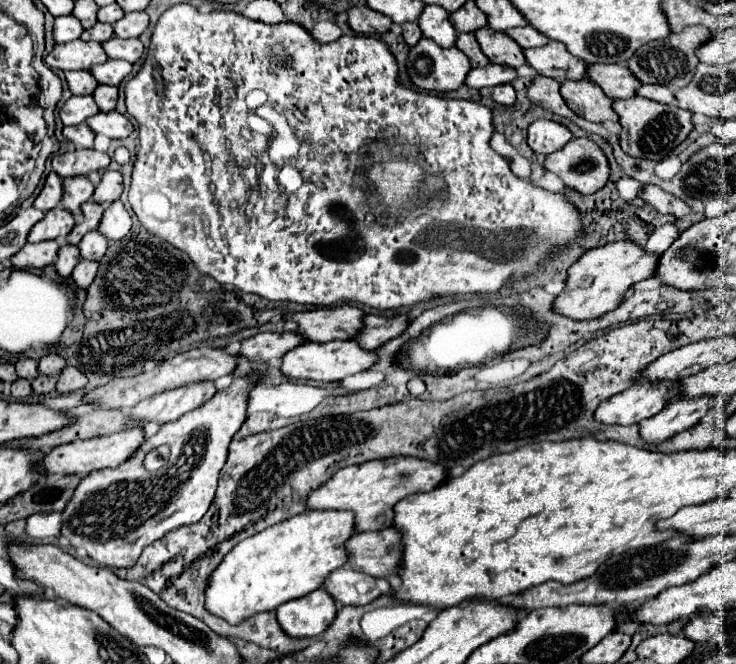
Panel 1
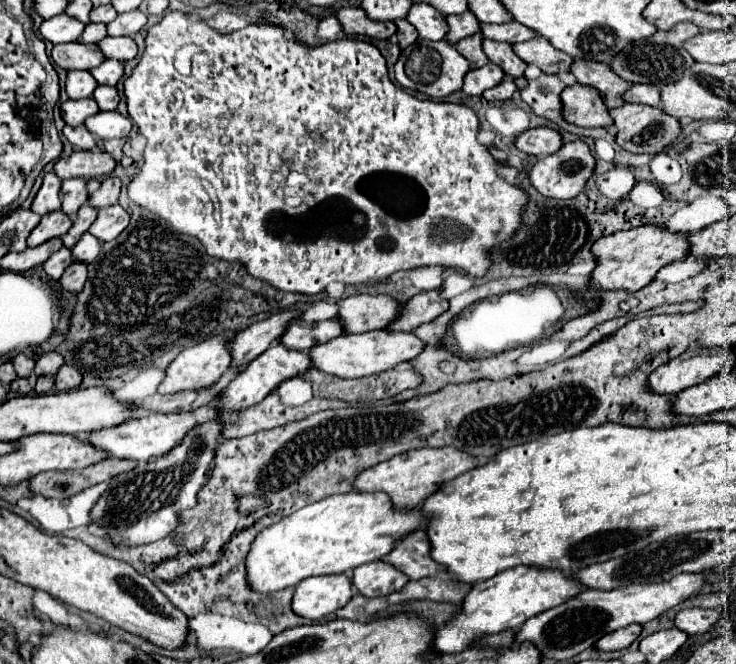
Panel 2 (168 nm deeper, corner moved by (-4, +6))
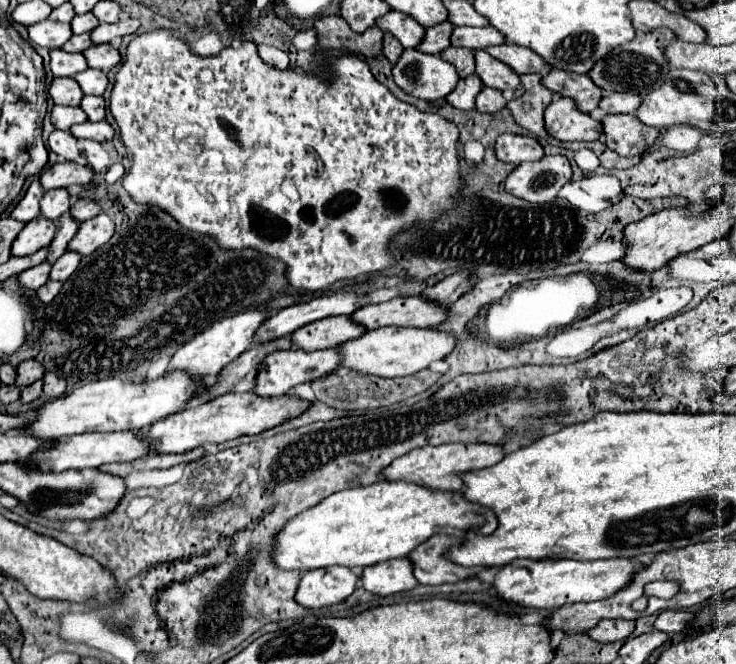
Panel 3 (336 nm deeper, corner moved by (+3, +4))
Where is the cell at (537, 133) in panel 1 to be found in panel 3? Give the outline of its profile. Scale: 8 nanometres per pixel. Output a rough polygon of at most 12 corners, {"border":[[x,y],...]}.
{"border":[[501,134],[495,154],[503,162],[541,160],[543,146],[531,136]]}

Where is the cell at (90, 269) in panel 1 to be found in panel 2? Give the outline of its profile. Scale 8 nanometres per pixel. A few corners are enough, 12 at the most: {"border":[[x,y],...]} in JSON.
{"border":[[70,264],[60,276],[62,290],[80,292],[86,282],[86,266]]}

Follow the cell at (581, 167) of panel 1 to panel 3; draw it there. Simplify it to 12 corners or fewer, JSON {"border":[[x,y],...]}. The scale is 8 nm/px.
{"border":[[543,156],[519,164],[505,188],[533,204],[555,200],[571,162]]}

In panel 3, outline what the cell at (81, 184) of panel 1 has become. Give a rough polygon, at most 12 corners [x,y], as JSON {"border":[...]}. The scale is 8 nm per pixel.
{"border":[[67,188],[45,192],[41,216],[57,220],[71,208]]}

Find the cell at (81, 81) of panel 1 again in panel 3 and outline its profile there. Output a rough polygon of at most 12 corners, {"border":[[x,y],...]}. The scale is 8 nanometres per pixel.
{"border":[[53,78],[55,104],[79,106],[83,92],[73,78]]}

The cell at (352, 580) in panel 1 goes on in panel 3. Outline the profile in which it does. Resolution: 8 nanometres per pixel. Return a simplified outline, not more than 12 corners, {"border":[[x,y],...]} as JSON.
{"border":[[397,558],[365,568],[361,584],[389,596],[415,588],[411,562]]}

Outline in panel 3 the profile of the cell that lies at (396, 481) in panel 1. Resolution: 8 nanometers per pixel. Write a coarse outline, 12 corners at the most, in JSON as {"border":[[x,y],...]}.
{"border":[[493,444],[423,446],[379,480],[461,490],[457,472],[497,464]]}

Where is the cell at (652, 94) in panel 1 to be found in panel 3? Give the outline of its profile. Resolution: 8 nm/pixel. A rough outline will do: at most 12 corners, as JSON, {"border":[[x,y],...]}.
{"border":[[609,92],[599,108],[607,114],[635,114],[641,96]]}

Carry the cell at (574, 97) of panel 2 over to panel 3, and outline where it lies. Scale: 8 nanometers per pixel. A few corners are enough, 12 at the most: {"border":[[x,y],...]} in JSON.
{"border":[[555,98],[547,132],[563,142],[597,140],[603,128],[575,100]]}

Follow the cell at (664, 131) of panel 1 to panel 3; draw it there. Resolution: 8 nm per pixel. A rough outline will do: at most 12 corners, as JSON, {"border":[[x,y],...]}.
{"border":[[605,114],[605,144],[619,156],[641,156],[659,130],[635,114]]}

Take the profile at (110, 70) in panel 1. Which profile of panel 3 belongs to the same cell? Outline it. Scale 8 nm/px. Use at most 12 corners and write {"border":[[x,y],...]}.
{"border":[[87,68],[75,80],[85,94],[101,96],[109,84],[107,74]]}

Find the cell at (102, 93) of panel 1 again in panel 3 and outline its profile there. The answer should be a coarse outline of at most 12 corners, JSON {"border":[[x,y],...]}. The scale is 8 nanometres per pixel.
{"border":[[83,96],[91,122],[105,118],[103,96]]}

